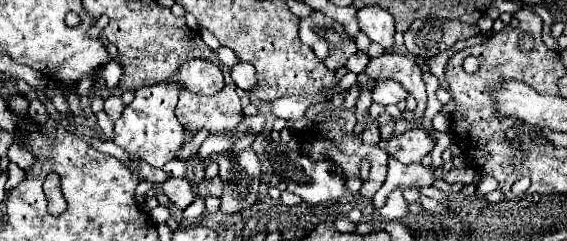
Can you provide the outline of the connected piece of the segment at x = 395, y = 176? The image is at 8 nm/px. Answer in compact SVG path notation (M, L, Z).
M389 158L389 170L387 170L387 180L375 194L375 208L381 208L389 196L389 192L395 186L401 188L419 188L419 186L431 186L435 184L435 172L433 168L427 168L421 163L410 165L401 164L395 158Z

